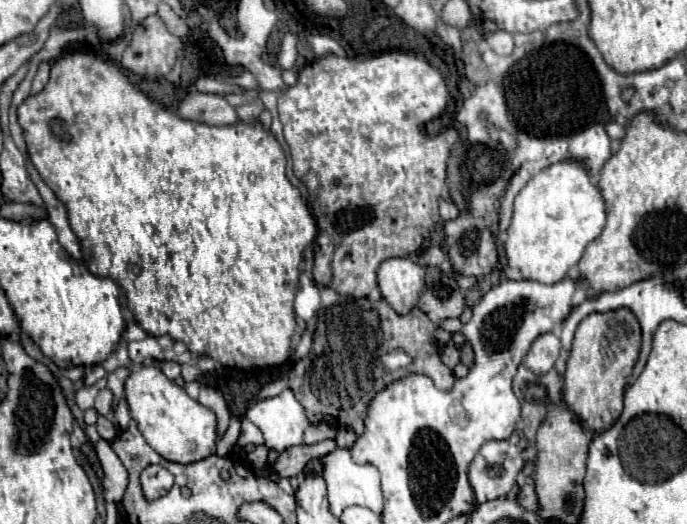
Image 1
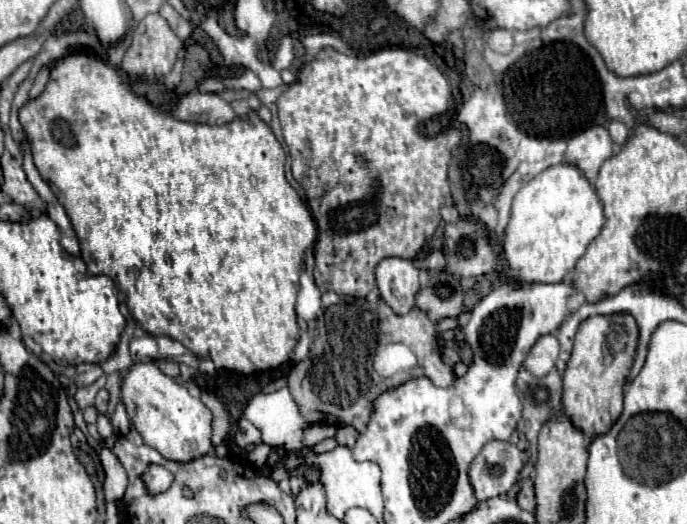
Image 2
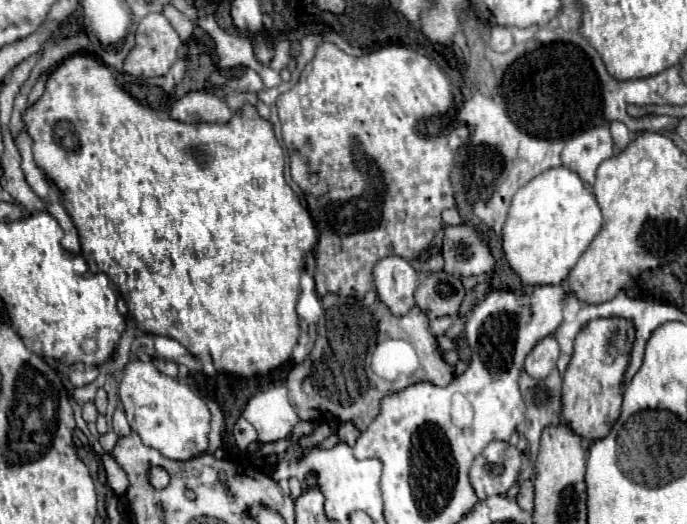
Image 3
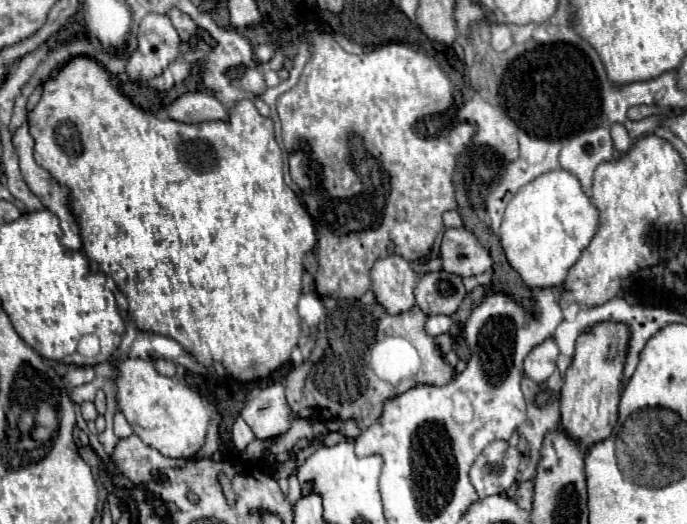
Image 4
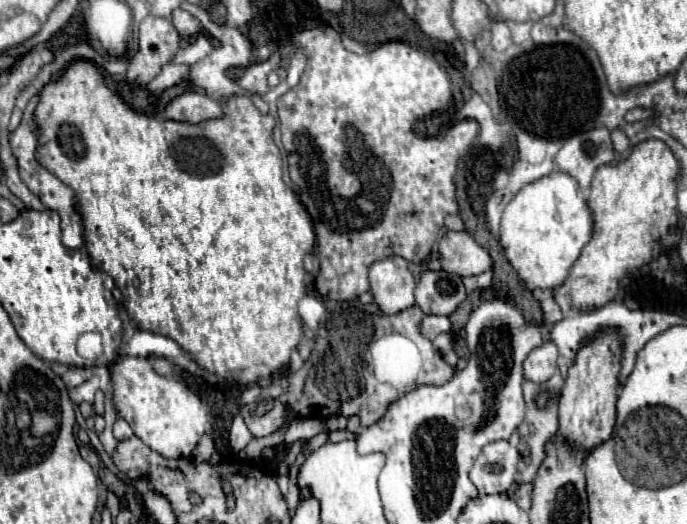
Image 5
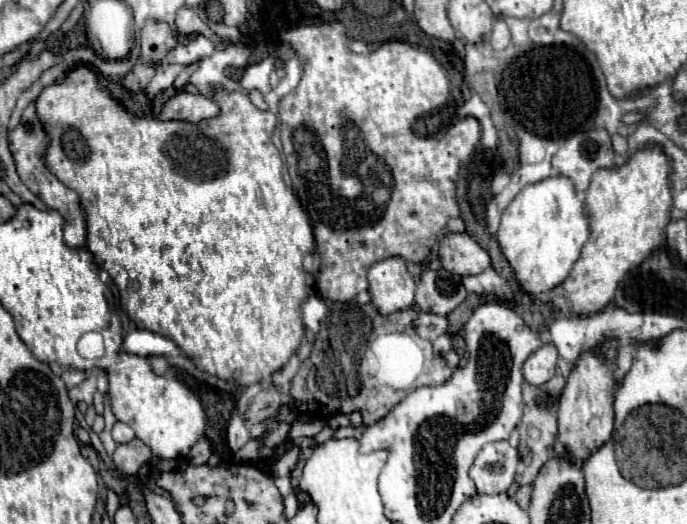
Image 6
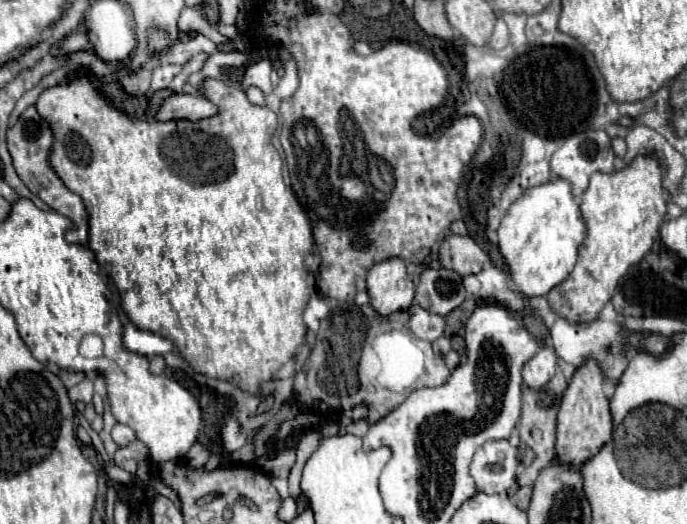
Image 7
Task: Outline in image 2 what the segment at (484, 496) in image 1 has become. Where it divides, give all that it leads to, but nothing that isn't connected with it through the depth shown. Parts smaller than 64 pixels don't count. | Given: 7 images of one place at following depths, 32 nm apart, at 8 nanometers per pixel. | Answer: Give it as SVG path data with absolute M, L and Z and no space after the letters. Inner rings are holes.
M492 440L474 458L470 466L470 484L478 500L504 496L518 480L522 456L510 442Z

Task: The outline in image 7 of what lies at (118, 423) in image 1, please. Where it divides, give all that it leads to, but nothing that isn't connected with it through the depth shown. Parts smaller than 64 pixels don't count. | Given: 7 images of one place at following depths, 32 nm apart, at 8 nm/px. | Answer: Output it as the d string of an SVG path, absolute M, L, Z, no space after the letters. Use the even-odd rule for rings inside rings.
M116 424L116 426L112 428L112 440L116 442L116 446L126 446L126 444L130 444L132 440L136 440L136 434L134 434L134 430L132 430L130 426L126 426L126 424Z

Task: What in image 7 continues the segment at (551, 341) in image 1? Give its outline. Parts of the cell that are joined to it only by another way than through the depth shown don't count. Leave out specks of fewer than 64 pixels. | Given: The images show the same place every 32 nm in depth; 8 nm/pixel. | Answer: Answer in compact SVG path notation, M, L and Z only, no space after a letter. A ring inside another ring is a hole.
M542 346L538 354L524 364L522 370L524 384L532 390L540 390L542 386L546 386L556 372L556 358L558 356L552 346Z

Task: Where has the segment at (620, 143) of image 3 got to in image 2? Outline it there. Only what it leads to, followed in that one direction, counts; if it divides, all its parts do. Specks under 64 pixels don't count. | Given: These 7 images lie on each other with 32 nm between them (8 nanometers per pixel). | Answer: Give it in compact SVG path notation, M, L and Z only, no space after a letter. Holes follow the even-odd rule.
M610 122L608 132L610 132L612 140L614 140L616 144L620 144L620 146L624 146L624 144L626 144L628 134L630 134L630 130L628 130L628 128L626 128L622 122Z

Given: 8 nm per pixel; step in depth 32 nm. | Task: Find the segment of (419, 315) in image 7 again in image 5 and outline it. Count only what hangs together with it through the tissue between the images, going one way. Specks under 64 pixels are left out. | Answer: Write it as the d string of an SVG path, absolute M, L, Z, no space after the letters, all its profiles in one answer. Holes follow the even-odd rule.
M426 314L422 318L422 324L420 324L420 332L422 336L428 336L430 340L434 340L434 336L442 334L442 332L448 332L450 330L450 320L446 316L434 316L434 314Z

